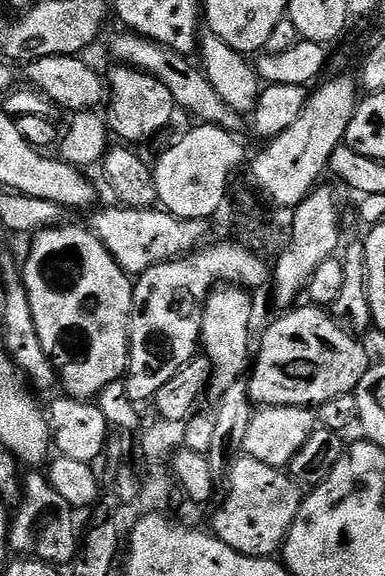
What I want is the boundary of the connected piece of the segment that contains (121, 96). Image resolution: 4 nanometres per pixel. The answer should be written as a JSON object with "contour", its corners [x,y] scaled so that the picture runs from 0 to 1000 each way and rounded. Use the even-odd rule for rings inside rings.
{"contour":[[[299,115],[288,127],[275,127],[273,144],[283,155],[283,179],[275,182],[273,207],[281,224],[312,236],[312,245],[340,253],[361,253],[369,243],[410,233],[421,222],[444,215],[460,200],[449,163],[408,135],[382,125],[338,115]],[[288,174],[288,182],[286,181]]]}

